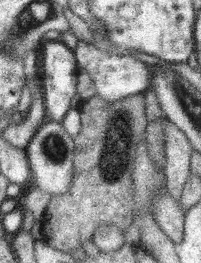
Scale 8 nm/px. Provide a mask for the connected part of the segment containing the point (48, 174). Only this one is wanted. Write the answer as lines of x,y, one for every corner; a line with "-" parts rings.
52,120
42,124
24,150
29,159
28,167
32,170
34,185
52,196
60,195
70,187
74,173
75,141
63,128
62,123

